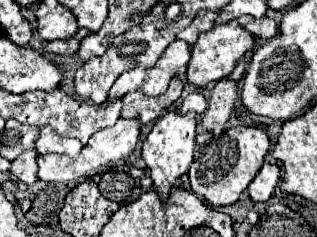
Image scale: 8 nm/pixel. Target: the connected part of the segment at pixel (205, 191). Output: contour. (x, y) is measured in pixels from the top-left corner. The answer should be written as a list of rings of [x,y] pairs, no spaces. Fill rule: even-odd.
[[[235,126],[223,134],[211,138],[207,144],[197,146],[193,164],[189,168],[191,190],[207,200],[211,206],[229,206],[239,200],[249,182],[263,166],[263,158],[269,150],[269,136],[255,126]]]

